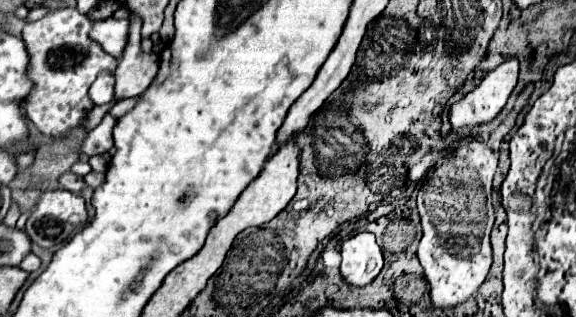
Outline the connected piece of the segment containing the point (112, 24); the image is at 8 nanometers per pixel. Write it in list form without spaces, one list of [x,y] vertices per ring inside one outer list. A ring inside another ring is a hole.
[[[114,17],[96,21],[96,27],[92,29],[92,39],[96,39],[110,55],[120,57],[124,53],[124,47],[128,45],[130,25],[132,25],[130,19],[114,19]]]

